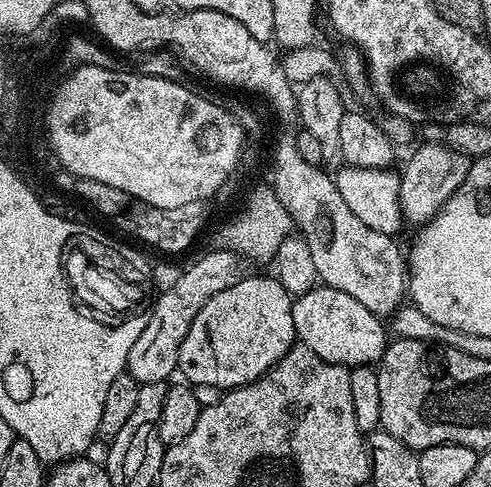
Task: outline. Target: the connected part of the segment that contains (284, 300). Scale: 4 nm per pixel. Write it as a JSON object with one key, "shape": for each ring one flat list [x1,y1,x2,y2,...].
{"shape":[[268,275,269,277,245,277,242,276,238,279,229,289,219,291,217,295,207,300,207,303,202,310,195,315,194,321,190,325,190,330,187,331,186,338,183,339,182,346,179,347,179,357,177,368,180,375,185,377,184,380,188,382,190,386,197,386,199,384,214,384,215,387,219,387,224,391,231,389,238,389,240,385,249,385,252,381,257,381,267,370,279,363,279,359,283,359,283,355,287,355,287,351,292,349,295,342,298,340,297,331,295,327,295,319,292,318,292,309,294,298,289,294,284,287,278,283,276,276]]}

